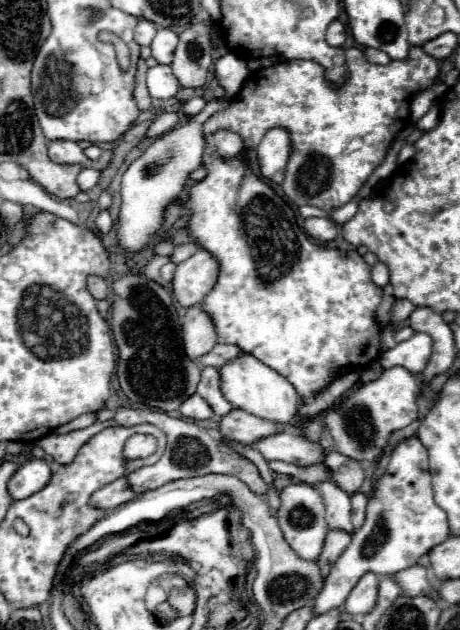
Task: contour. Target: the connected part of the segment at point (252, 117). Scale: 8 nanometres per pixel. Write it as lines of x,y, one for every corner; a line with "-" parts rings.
414,46
410,50
408,60
392,60
386,66
368,62
364,50
348,48
346,62
350,68
350,78
342,88
332,88
326,84
324,68
310,60
286,60
272,68
262,68
250,72
248,80
244,82
238,96
224,108
224,112
212,114
204,124
204,134
210,136
218,128
230,128
244,140
244,152
254,150
256,146
256,132
268,132
272,128
284,128
290,134
290,160
286,166
286,176
282,182
282,190
288,200
296,206
318,206
328,212
348,204
360,192
362,184
368,176
382,164
386,158
388,148
392,146
396,134
406,128
410,118
410,102
412,96
420,90
432,86
438,76
438,62
422,52
422,48

